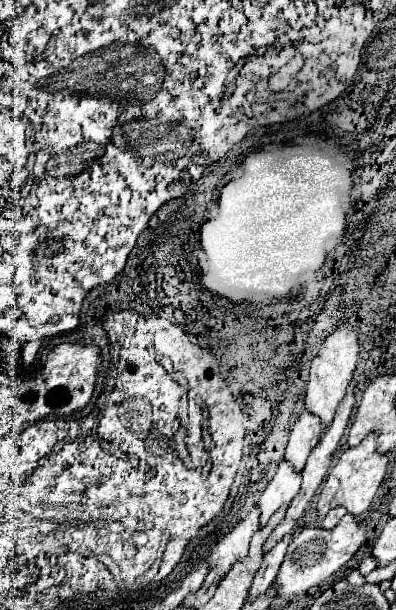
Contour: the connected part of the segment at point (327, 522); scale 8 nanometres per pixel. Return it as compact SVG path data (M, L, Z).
M335 508L335 510L331 510L331 512L325 516L325 520L321 522L321 526L323 526L323 528L335 528L345 514L347 514L345 508Z

